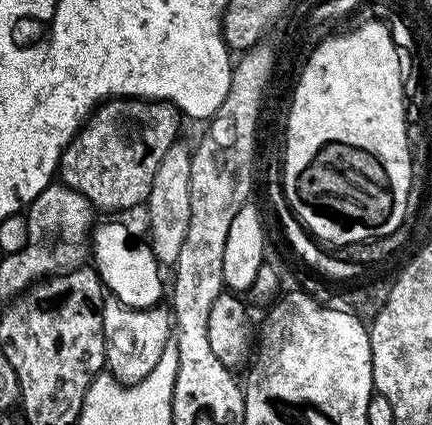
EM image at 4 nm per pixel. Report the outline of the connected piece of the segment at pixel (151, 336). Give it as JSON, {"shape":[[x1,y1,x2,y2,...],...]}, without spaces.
{"shape":[[112,295,106,296,102,309,102,329,106,341,105,365,108,372,116,380,124,384,134,384,143,381,145,376,157,365,164,348,171,343,173,337,173,319,168,308,158,305,148,309,128,309,119,304]]}

